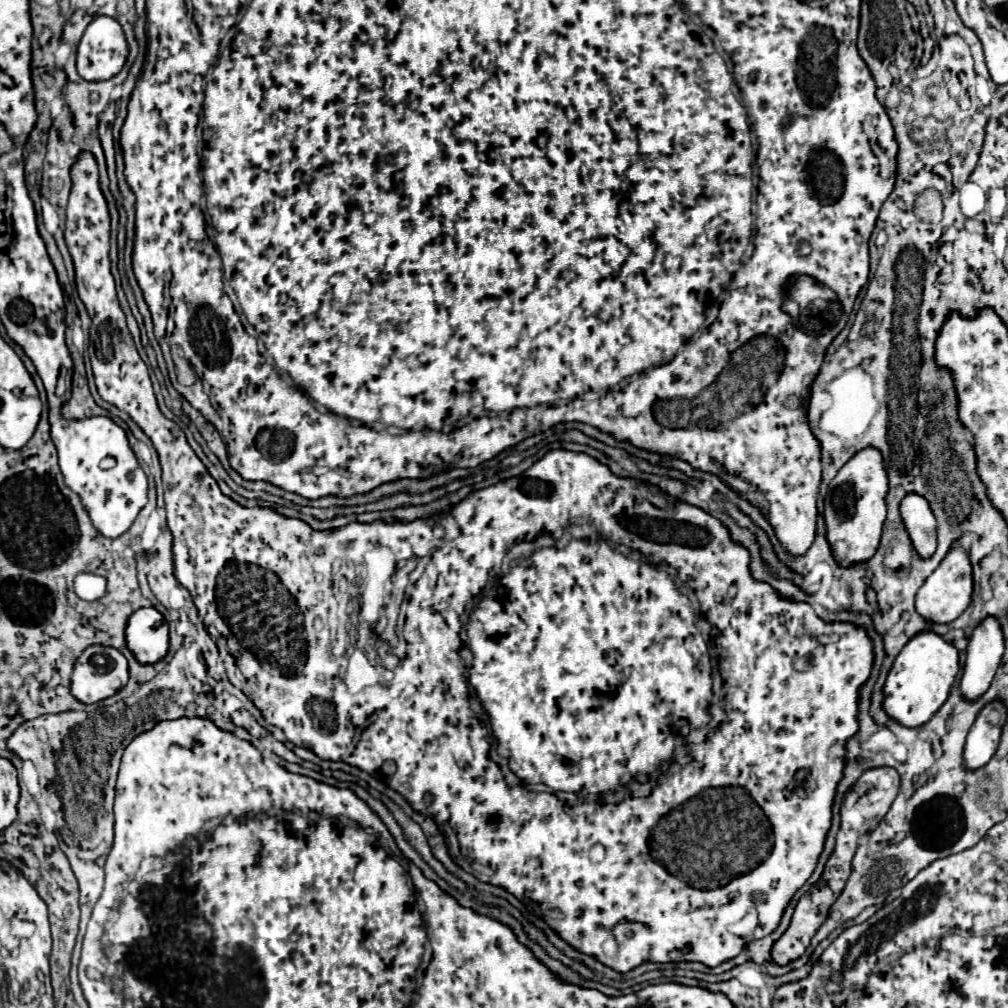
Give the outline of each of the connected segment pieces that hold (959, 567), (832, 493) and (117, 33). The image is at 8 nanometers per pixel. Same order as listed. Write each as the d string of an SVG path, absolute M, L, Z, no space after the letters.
M955 544L955 548L951 548L951 552L945 556L939 568L919 588L915 596L915 608L919 616L923 616L931 624L949 624L969 606L971 592L973 592L973 578L971 578L969 556L965 548L959 548L959 544Z
M875 448L857 452L831 480L829 492L825 496L825 524L827 542L839 566L851 568L875 556L885 522L885 494L887 472L883 468L883 458Z
M109 16L95 18L79 46L77 46L77 72L86 81L107 80L115 76L127 58L127 42L123 28Z

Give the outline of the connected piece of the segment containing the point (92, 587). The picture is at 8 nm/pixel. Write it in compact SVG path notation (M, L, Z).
M79 574L75 578L75 594L83 600L97 600L105 594L105 578L95 574Z

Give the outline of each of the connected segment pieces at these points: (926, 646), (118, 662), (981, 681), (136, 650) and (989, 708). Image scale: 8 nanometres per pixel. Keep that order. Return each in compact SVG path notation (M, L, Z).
M935 632L917 634L905 644L905 648L899 652L899 656L893 662L893 668L887 674L883 686L885 694L883 710L887 712L889 718L907 728L923 726L947 700L957 670L959 670L959 658L951 642L943 640Z
M95 644L85 648L73 666L71 694L83 704L93 704L113 696L127 678L125 656L115 648Z
M985 618L971 634L967 646L967 660L961 678L961 696L967 702L979 700L991 686L993 676L1001 664L1003 632L995 618Z
M139 608L127 622L125 640L137 662L155 664L169 648L167 622L155 608Z
M999 702L987 704L983 712L977 716L973 728L967 734L967 744L963 752L967 770L977 770L993 758L1005 718L1007 718L1007 712Z

